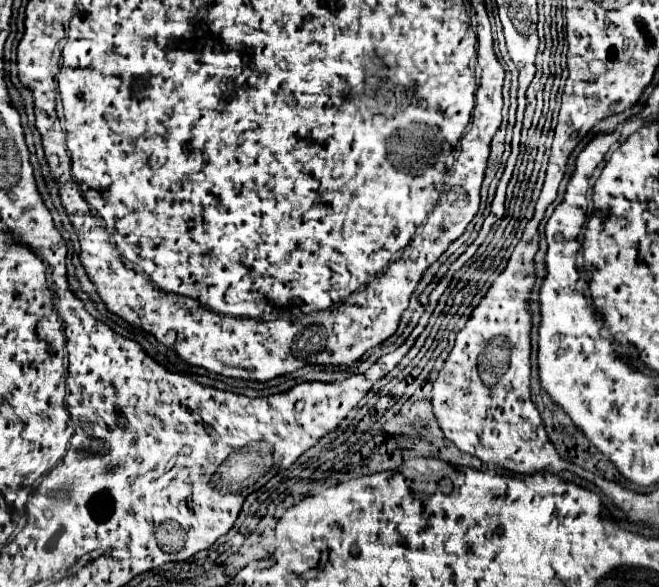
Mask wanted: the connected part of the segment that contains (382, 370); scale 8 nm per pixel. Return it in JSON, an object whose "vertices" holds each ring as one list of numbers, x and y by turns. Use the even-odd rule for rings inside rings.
{"vertices":[[441,284,441,288,437,288,433,294,433,300,431,300,431,304,427,306,427,310,425,310,425,314,423,314,423,318,421,318,421,322,417,324,417,328,413,330,413,334,405,340,405,344,403,346,399,346,395,352,391,352,391,354,385,354,383,358,379,358,367,372,365,372,365,378,367,380,371,380,371,386,379,380,379,378,383,378,385,374,389,374,395,366,397,366,397,362,401,360,401,356,405,356,407,352,409,352,409,348,413,346,413,342,415,342,415,338,417,338,417,334,421,334,421,330,425,328,425,324,427,324,427,314,431,314,431,310,433,310,433,306,435,306,435,300,441,296,441,292,443,292,443,288,445,288,447,284]]}

